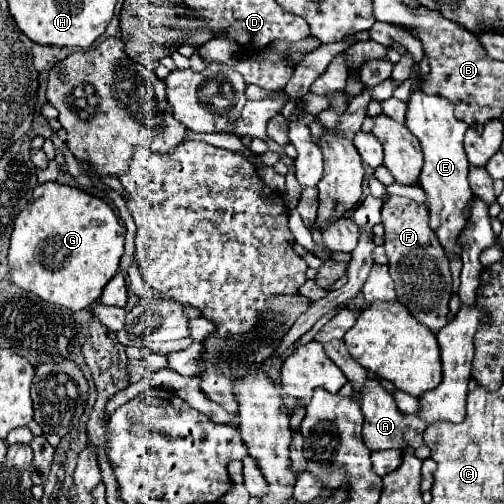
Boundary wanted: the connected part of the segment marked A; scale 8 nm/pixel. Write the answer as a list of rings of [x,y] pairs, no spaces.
[[[367,378],[365,380],[365,388],[361,388],[359,392],[361,396],[361,410],[365,416],[365,424],[363,424],[363,440],[365,446],[375,452],[375,450],[385,450],[385,448],[399,448],[399,446],[421,446],[423,444],[423,430],[425,430],[425,422],[419,416],[407,416],[403,414],[393,396],[389,392],[385,392],[385,388],[379,384],[377,378]]]

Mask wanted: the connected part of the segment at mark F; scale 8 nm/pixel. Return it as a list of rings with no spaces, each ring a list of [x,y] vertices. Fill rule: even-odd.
[[[387,196],[381,208],[381,222],[385,226],[385,252],[389,258],[389,274],[395,282],[397,298],[407,310],[433,332],[449,322],[449,298],[453,292],[449,262],[445,250],[433,230],[429,228],[429,208],[409,198]]]

